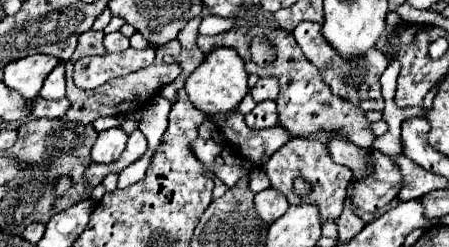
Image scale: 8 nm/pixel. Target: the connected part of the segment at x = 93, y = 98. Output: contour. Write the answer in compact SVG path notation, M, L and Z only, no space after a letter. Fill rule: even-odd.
M85 31L81 37L79 37L79 45L73 53L73 57L65 63L65 75L67 75L67 99L71 101L71 109L67 111L65 119L69 121L79 121L79 123L93 123L97 117L107 117L107 115L121 115L121 113L129 113L129 111L137 111L139 107L143 107L145 103L145 97L143 95L151 95L151 93L157 93L163 85L171 83L179 73L181 73L181 67L169 59L169 57L177 57L179 51L181 51L181 45L177 39L161 45L157 49L157 55L155 55L155 61L153 65L137 71L137 73L131 73L127 77L117 77L117 79L111 79L107 81L105 85L93 89L93 91L83 91L83 89L77 89L73 79L71 79L71 73L73 73L73 63L85 55L93 55L97 51L97 43L101 43L101 37L105 37L103 31ZM87 37L97 37L99 41L93 43L93 47L87 47Z

